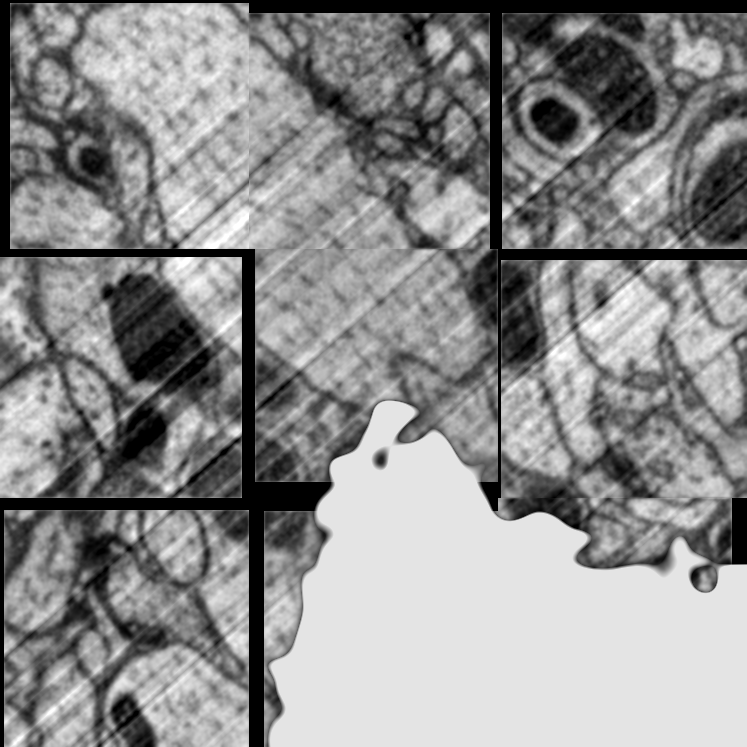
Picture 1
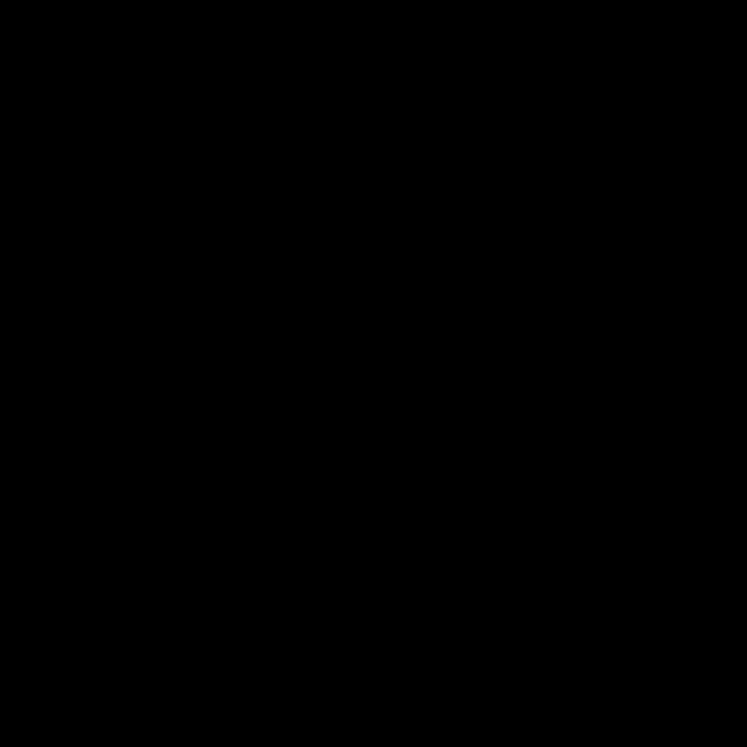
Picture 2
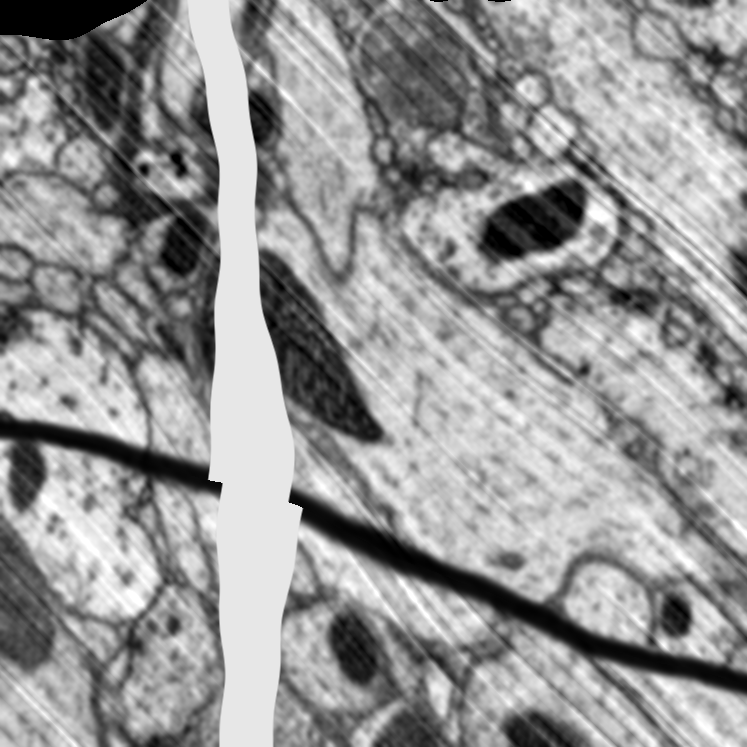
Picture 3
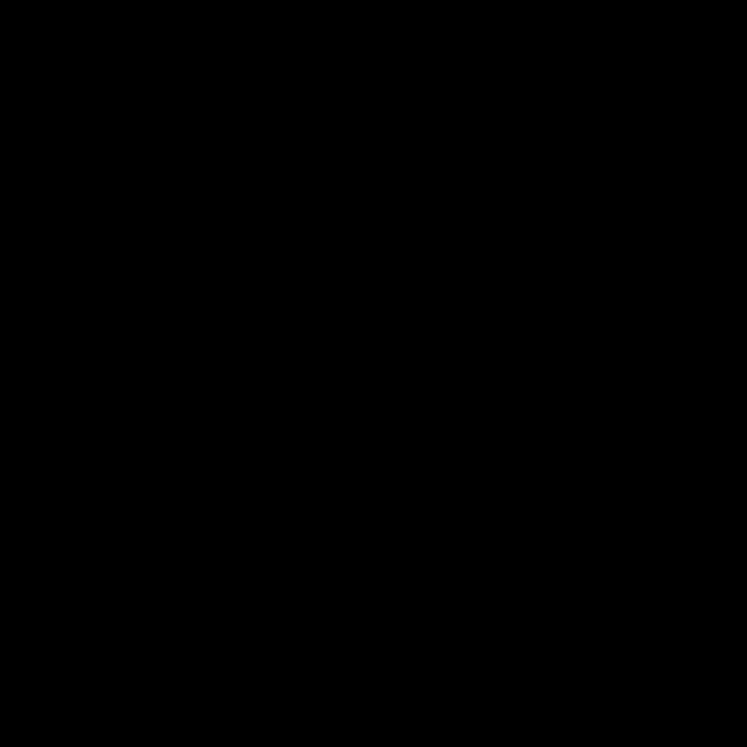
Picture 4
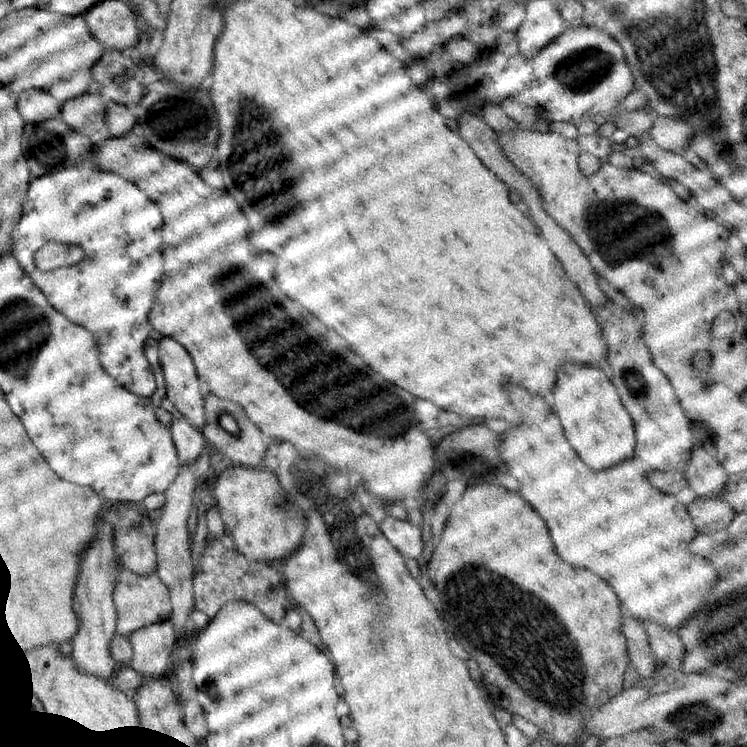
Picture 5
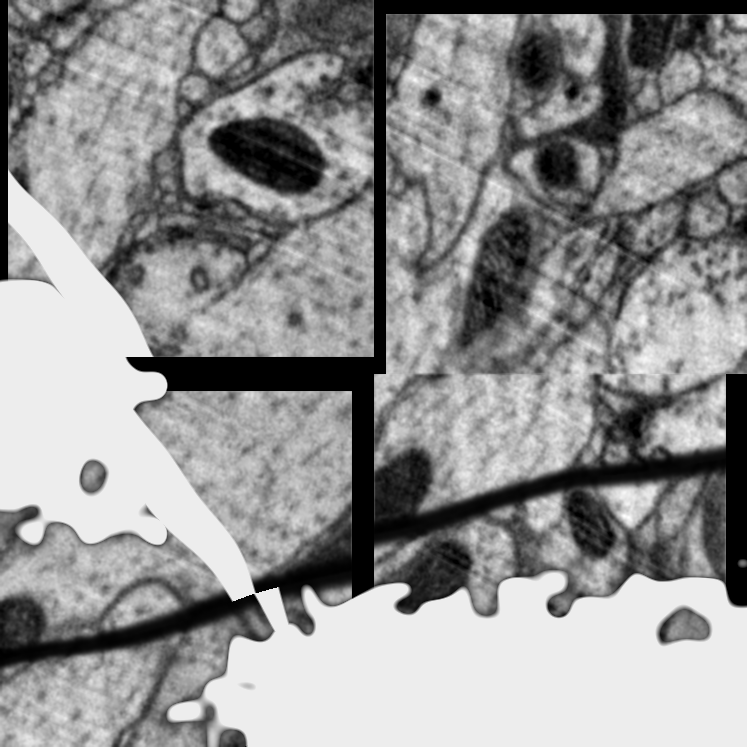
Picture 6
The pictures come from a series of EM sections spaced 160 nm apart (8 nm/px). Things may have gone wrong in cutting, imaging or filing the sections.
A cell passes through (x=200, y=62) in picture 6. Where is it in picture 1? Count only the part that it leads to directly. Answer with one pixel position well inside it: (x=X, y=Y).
(x=459, y=132)

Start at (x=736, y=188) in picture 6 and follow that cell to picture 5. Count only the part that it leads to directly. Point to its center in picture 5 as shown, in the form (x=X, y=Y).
(x=36, y=106)

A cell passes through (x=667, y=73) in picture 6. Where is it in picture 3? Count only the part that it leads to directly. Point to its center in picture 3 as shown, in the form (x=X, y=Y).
(x=80, y=161)

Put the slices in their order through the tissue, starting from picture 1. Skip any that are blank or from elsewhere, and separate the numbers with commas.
1, 5, 3, 6

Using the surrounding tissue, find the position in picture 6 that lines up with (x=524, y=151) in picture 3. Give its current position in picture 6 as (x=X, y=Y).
(x=254, y=77)

